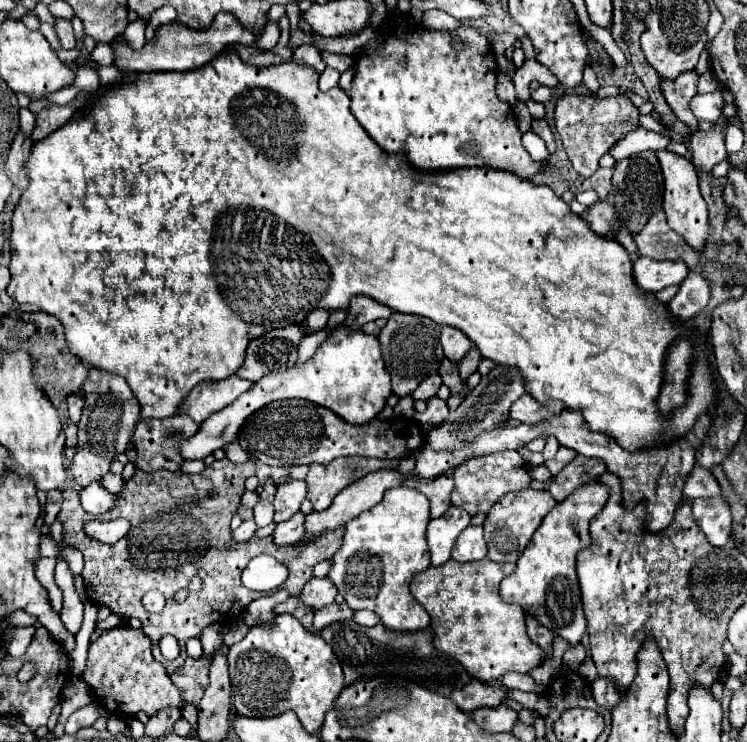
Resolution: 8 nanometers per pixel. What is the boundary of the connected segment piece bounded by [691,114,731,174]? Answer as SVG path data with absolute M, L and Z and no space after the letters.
M723 114L717 122L713 122L711 130L691 132L691 148L693 148L693 164L703 172L711 172L711 168L727 158L725 152L725 134L731 126L729 118Z

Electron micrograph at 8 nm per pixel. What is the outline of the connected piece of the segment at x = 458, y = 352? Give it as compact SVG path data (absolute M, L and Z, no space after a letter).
M447 326L447 328L441 330L441 344L443 344L443 350L445 350L445 358L451 360L451 362L455 362L455 364L457 364L457 362L469 352L469 348L471 348L469 338L467 338L461 330L451 328L451 326Z

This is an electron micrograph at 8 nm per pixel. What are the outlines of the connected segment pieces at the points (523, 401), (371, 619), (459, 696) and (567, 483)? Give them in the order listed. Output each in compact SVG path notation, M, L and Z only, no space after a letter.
M523 394L509 412L509 418L517 420L517 422L543 422L545 418L551 418L553 414L559 414L565 408L565 404L561 400L549 400L547 404L537 402L531 394Z
M369 610L357 612L351 620L355 620L355 622L361 624L361 626L375 626L375 624L379 624L379 616L377 616L375 612L369 612Z
M471 680L465 688L451 692L449 696L463 712L473 712L483 706L499 706L507 700L507 688L489 688L483 682Z
M577 454L575 460L571 460L555 478L551 478L549 492L557 502L561 502L577 486L583 486L583 484L587 484L591 480L597 480L597 476L601 476L605 470L607 468L605 468L605 464L601 460L585 458L585 456Z

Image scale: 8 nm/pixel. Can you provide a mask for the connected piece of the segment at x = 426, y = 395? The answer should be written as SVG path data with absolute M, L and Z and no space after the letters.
M433 374L433 376L429 376L421 386L417 386L417 390L411 392L411 398L425 402L425 400L429 400L431 396L437 394L439 386L441 386L441 376L439 376L439 374Z

